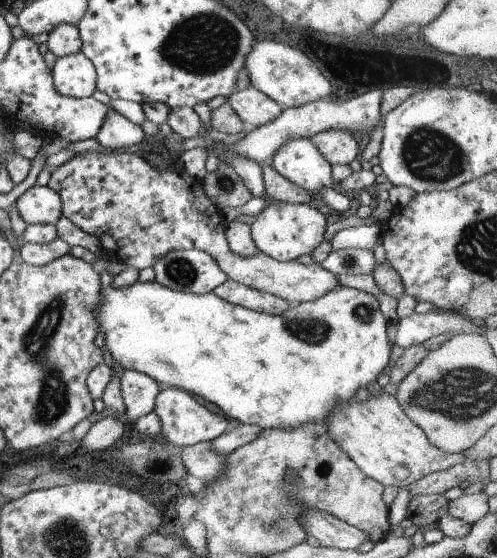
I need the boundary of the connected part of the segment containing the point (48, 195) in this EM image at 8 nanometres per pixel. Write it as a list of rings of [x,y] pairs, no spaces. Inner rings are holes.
[[[47,186],[27,188],[17,201],[17,212],[26,225],[55,226],[61,215],[61,198]]]

